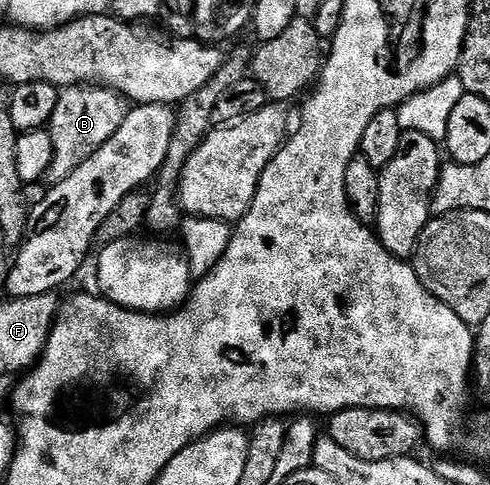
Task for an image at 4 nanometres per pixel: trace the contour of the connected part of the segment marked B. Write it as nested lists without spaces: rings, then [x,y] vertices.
[[[70,85],[59,92],[59,103],[55,103],[55,115],[48,123],[53,159],[49,163],[47,174],[50,182],[67,179],[81,163],[105,143],[120,129],[130,106],[126,98],[114,89],[103,89],[100,85]]]

